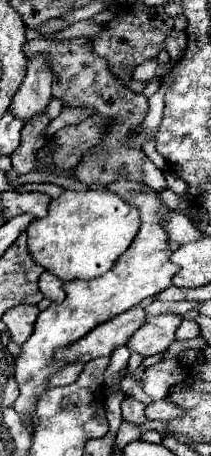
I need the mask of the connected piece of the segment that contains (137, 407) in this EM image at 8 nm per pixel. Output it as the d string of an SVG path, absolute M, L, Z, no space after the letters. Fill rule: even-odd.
M123 393L121 409L123 409L123 419L127 419L131 423L145 423L143 421L143 409L145 409L145 405L141 401L137 401L135 397L129 397L129 395Z

